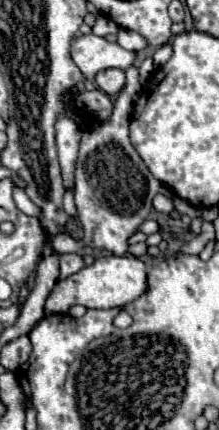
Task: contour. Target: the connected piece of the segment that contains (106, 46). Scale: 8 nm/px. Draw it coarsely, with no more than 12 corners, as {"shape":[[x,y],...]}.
{"shape":[[77,36],[71,58],[87,80],[127,70],[137,52],[101,36]]}

